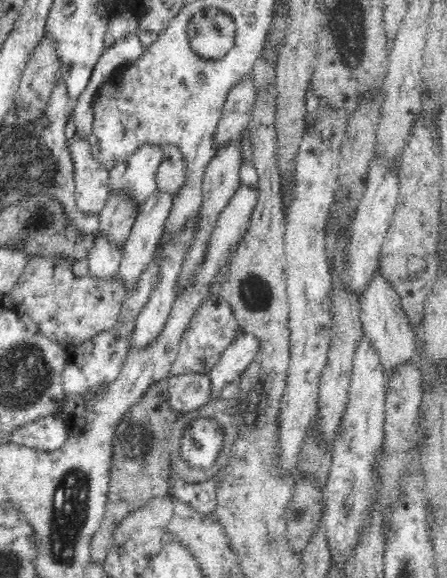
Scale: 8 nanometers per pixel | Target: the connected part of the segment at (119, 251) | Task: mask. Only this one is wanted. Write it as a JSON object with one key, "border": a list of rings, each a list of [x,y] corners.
{"border":[[[98,232],[95,235],[95,244],[88,256],[89,276],[99,279],[115,277],[118,275],[124,247],[113,244]]]}

